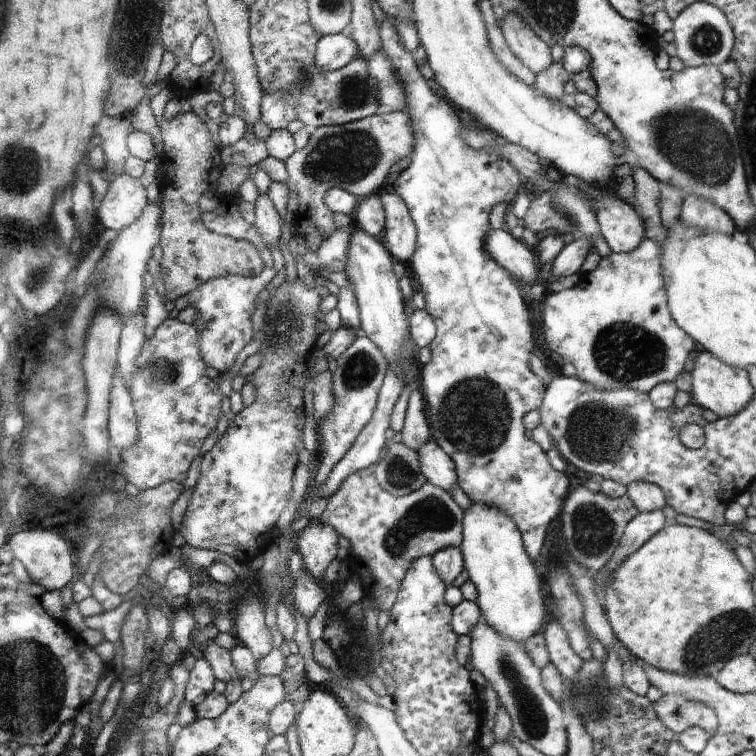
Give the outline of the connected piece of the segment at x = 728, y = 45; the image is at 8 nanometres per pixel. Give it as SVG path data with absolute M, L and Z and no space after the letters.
M696 1L687 6L672 22L676 57L684 62L686 67L699 67L702 65L714 65L719 67L724 64L732 52L734 46L734 33L726 15L713 4Z

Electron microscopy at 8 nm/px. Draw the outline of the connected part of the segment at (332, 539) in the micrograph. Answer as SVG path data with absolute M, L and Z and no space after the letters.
M310 520L299 537L295 550L303 556L305 571L313 577L321 579L336 558L338 552L338 534L330 524L323 524L320 520Z

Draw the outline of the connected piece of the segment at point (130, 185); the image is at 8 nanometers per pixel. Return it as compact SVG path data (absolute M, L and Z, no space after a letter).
M127 172L109 183L109 191L99 209L99 219L106 229L122 232L144 216L148 190L140 178Z

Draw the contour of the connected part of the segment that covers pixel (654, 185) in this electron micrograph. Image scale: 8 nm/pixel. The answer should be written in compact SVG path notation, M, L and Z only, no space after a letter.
M638 166L632 168L632 176L635 182L634 207L638 208L638 212L642 212L642 216L646 216L646 220L650 220L650 236L646 237L655 239L659 244L662 244L666 239L667 232L661 223L660 207L658 206L659 181L648 174L645 168Z

